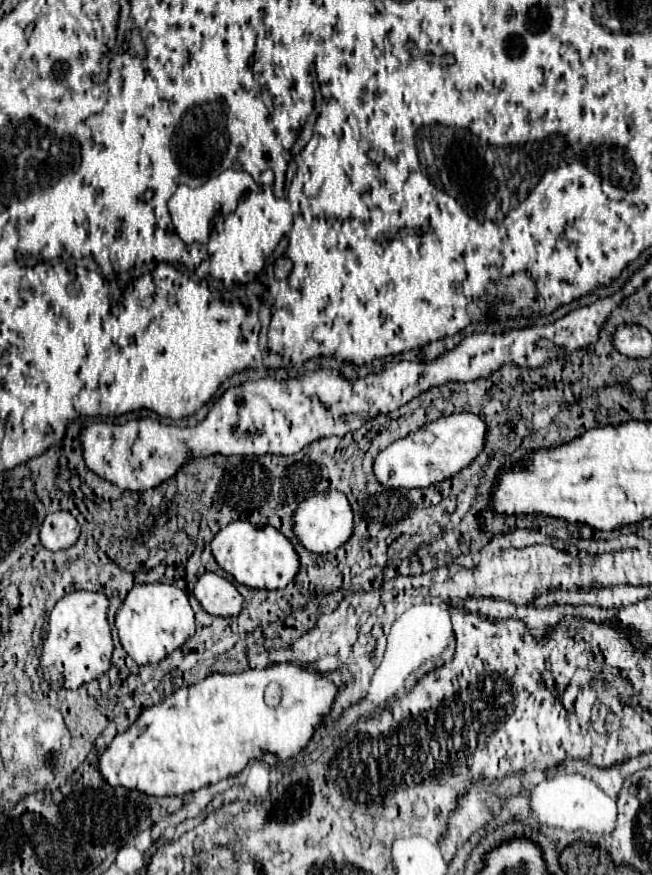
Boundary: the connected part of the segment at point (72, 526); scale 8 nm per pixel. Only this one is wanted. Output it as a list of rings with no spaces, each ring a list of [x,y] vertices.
[[[57,511],[47,515],[39,533],[43,547],[49,551],[69,549],[71,545],[77,543],[77,537],[79,537],[79,525],[75,517],[67,511]]]

